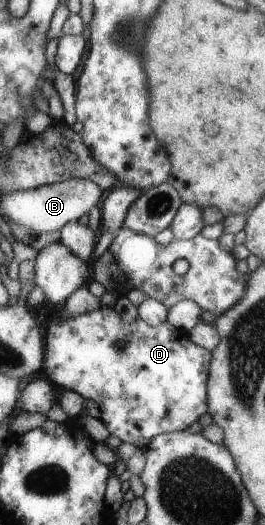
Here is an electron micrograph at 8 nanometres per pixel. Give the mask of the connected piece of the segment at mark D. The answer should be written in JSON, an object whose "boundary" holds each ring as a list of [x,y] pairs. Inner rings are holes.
{"boundary":[[[102,305],[96,311],[66,321],[54,319],[48,327],[45,346],[44,368],[51,381],[60,390],[73,390],[82,398],[94,401],[100,410],[100,421],[108,428],[110,436],[136,448],[145,449],[159,435],[188,430],[209,412],[208,380],[212,354],[191,343],[188,332],[176,329],[167,321],[153,327],[138,317],[128,324],[113,308]]]}

